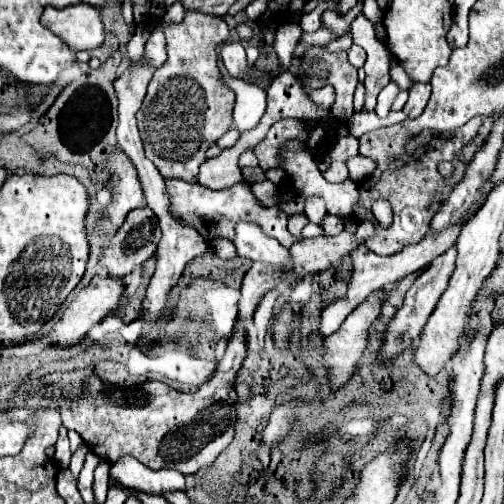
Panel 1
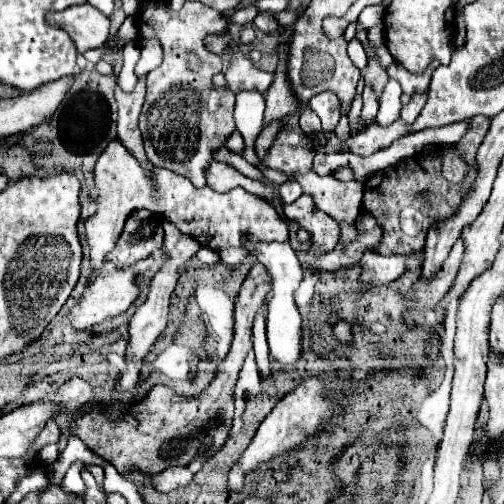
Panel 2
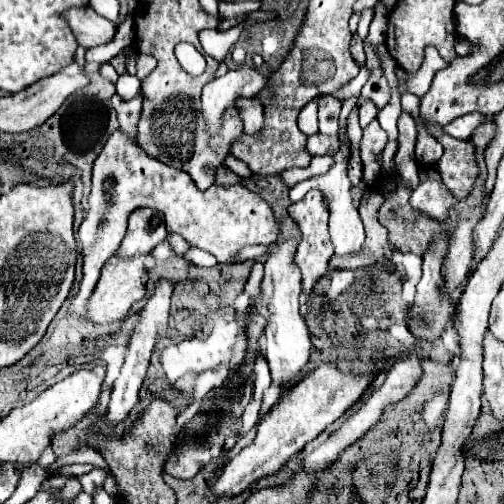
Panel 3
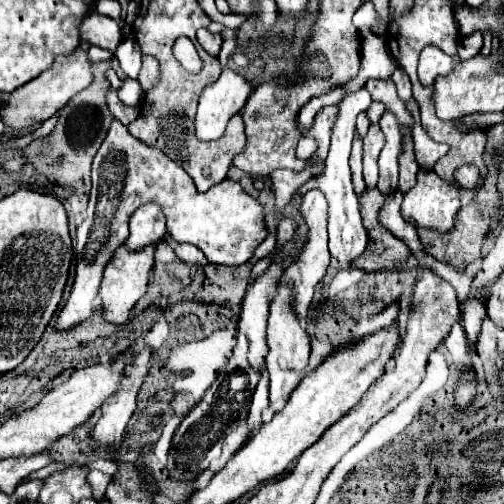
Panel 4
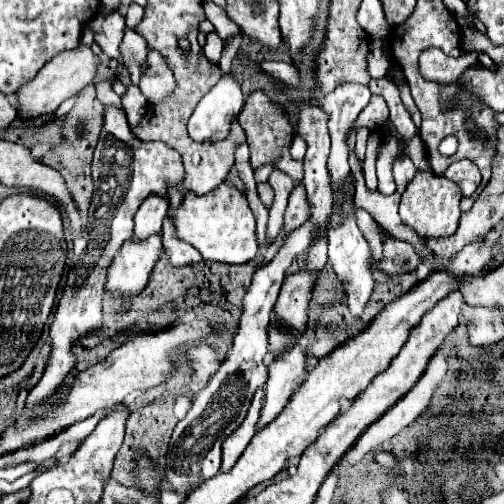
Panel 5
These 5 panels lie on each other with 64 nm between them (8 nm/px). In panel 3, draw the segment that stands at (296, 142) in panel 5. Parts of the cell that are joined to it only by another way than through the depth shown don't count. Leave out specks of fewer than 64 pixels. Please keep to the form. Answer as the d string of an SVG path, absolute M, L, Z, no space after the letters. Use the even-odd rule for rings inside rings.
M314 134L314 136L308 136L306 150L308 150L310 156L332 155L338 150L339 144L340 140L338 140L338 135L332 135L332 138L328 138L328 136Z

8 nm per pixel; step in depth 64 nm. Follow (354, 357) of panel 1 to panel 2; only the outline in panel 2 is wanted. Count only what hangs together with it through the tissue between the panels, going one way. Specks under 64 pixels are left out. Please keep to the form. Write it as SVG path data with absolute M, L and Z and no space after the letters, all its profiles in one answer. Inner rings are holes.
M340 322L340 324L336 324L334 334L336 334L336 338L340 340L340 344L350 344L350 340L352 340L350 324L348 324L348 322Z

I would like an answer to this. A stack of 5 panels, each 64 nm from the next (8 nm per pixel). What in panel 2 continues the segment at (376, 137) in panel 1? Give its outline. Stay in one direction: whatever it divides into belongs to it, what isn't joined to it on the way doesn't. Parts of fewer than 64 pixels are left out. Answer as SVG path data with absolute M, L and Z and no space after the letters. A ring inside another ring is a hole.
M476 116L470 124L470 130L466 136L458 142L460 152L464 152L464 158L468 160L468 174L460 184L448 184L444 179L440 168L440 156L438 158L426 158L424 154L414 154L408 160L402 160L390 168L384 168L376 172L364 186L364 206L368 212L372 212L384 230L380 248L376 248L382 256L392 256L392 254L410 254L410 252L420 252L426 242L428 228L444 218L450 218L462 204L464 197L470 192L473 182L475 181L478 164L476 164L476 152L488 134L490 128L490 118L486 116ZM428 188L432 192L432 204L420 204L416 200L416 192L422 192Z

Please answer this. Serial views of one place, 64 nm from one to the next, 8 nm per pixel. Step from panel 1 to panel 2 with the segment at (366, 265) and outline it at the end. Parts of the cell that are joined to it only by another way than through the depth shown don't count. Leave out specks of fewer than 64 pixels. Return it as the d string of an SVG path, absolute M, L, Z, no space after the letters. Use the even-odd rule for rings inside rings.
M370 254L360 260L362 266L362 282L366 286L378 286L396 280L406 272L404 256L382 256L382 254Z

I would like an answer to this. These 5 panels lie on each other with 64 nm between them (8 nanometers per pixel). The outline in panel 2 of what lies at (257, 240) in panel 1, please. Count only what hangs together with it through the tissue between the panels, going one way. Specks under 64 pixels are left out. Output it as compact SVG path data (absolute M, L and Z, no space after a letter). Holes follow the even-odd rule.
M244 238L242 244L250 254L254 254L268 270L270 274L270 292L266 294L266 306L268 306L268 318L266 318L266 336L268 336L268 348L270 358L278 364L296 364L302 358L302 316L296 308L294 292L300 286L304 272L302 264L296 256L296 250L290 242L272 242L272 244L248 244Z

